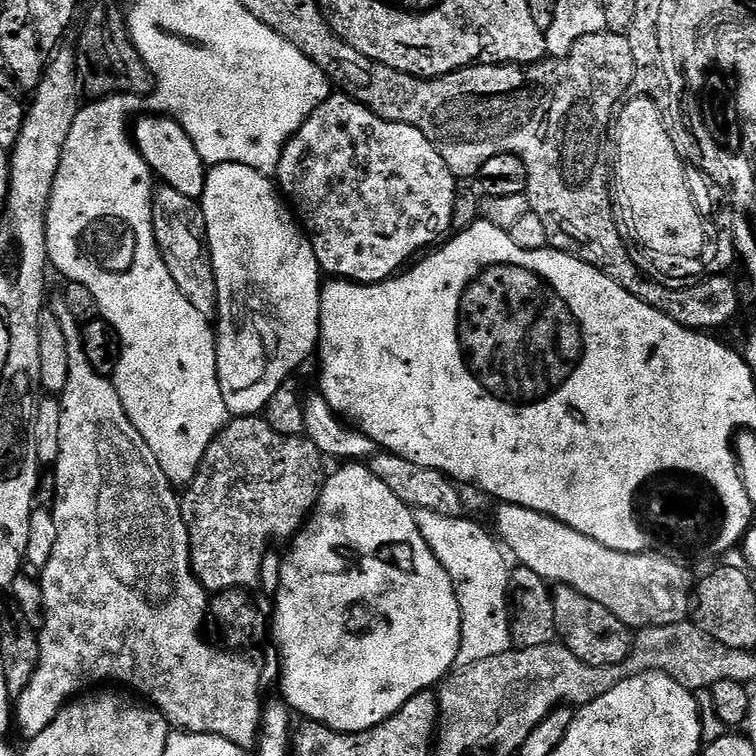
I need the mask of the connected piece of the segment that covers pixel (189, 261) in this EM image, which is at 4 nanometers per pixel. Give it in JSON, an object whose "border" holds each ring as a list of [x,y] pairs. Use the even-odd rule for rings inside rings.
{"border":[[[160,186],[152,194],[152,225],[158,250],[164,256],[170,278],[178,282],[178,290],[186,294],[190,306],[198,314],[209,318],[216,315],[216,284],[212,280],[212,259],[208,253],[208,242],[204,234],[204,215],[199,203],[178,190]]]}

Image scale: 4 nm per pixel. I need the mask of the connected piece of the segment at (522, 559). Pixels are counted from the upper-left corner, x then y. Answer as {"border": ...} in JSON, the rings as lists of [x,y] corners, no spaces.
{"border":[[[500,504],[497,509],[494,532],[499,543],[516,555],[519,567],[534,570],[549,585],[565,584],[586,594],[633,630],[682,624],[689,619],[694,608],[694,579],[678,561],[655,556],[652,550],[638,554],[610,550],[594,538],[522,506]]]}

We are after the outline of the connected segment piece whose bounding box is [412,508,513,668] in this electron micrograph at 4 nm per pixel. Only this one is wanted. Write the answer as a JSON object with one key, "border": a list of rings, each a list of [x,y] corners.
{"border":[[[415,509],[412,513],[414,522],[426,538],[426,546],[442,562],[442,570],[450,574],[450,582],[454,586],[454,594],[458,598],[458,606],[462,614],[462,638],[458,646],[457,665],[461,668],[474,666],[474,662],[482,662],[486,658],[494,658],[494,654],[502,654],[513,647],[512,643],[512,621],[508,611],[508,581],[509,565],[504,565],[506,552],[498,543],[497,537],[491,531],[488,532],[480,524],[468,520],[464,516],[446,518],[446,514],[434,514],[431,510]]]}

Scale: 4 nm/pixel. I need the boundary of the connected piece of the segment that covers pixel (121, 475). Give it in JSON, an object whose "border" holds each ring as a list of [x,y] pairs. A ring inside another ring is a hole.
{"border":[[[56,298],[53,304],[51,301],[50,310],[62,324],[62,334],[66,336],[66,347],[68,357],[70,357],[70,374],[66,378],[63,392],[58,396],[62,426],[58,426],[58,458],[54,465],[56,502],[50,509],[54,518],[54,526],[58,526],[58,542],[54,545],[54,554],[50,554],[50,562],[46,562],[46,566],[39,569],[38,572],[44,603],[44,625],[38,629],[40,657],[38,658],[38,670],[34,670],[34,678],[30,678],[30,686],[26,686],[26,690],[22,690],[22,694],[15,697],[15,723],[18,728],[20,724],[20,732],[24,735],[25,741],[38,738],[38,734],[42,734],[42,730],[46,730],[46,726],[54,722],[54,718],[64,709],[65,704],[79,697],[85,690],[107,685],[104,683],[109,680],[112,684],[125,684],[126,687],[133,688],[137,692],[135,693],[137,697],[145,696],[145,698],[140,698],[147,701],[156,711],[161,712],[173,729],[226,738],[239,748],[255,749],[260,738],[260,719],[265,706],[265,701],[260,700],[260,668],[250,657],[243,656],[240,652],[223,652],[222,649],[207,644],[203,634],[200,633],[204,628],[204,619],[207,621],[210,616],[210,594],[192,573],[190,540],[182,518],[177,489],[168,481],[166,474],[162,474],[162,466],[158,466],[158,458],[154,458],[154,450],[146,446],[146,438],[142,438],[142,434],[134,430],[134,422],[126,418],[126,410],[118,398],[116,387],[112,385],[111,379],[98,374],[94,366],[90,366],[86,358],[86,350],[82,350],[80,341],[82,326],[76,321],[74,314],[70,314],[63,298]]]}

